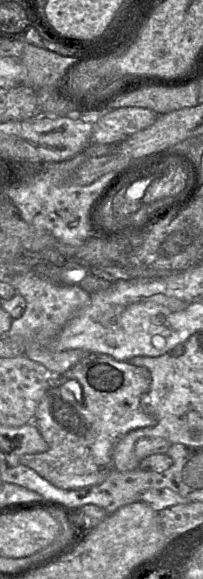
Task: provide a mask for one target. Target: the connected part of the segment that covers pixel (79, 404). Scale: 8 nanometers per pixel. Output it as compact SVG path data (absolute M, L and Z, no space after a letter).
M107 353L88 354L59 375L44 394L32 422L48 444L48 450L24 455L21 463L67 487L82 488L102 482L106 471L112 468L113 449L118 440L132 430L156 424L155 418L141 409L141 399L148 392L150 382L150 372L131 364L129 360L119 360Z

